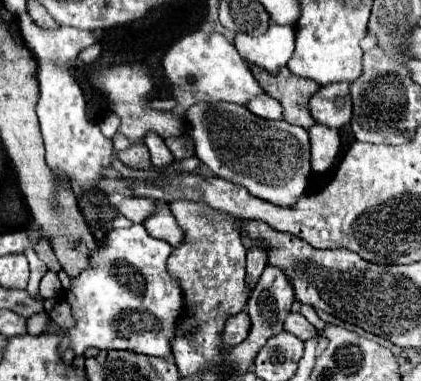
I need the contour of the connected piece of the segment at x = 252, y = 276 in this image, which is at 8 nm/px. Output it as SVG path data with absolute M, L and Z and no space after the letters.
M256 247L256 249L252 249L252 251L248 251L248 257L246 257L246 283L248 283L248 287L250 287L250 291L256 287L256 283L258 283L258 279L260 279L260 275L262 275L262 271L264 271L264 267L266 267L266 253L264 253L264 249L260 249L260 247Z

